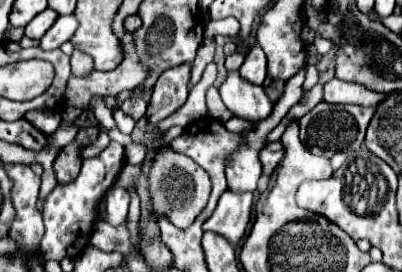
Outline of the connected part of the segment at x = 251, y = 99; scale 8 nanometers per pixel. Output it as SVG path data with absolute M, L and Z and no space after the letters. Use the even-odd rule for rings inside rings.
M230 71L220 87L224 105L242 119L262 121L272 113L272 101L266 97L264 89L244 81L238 71Z

